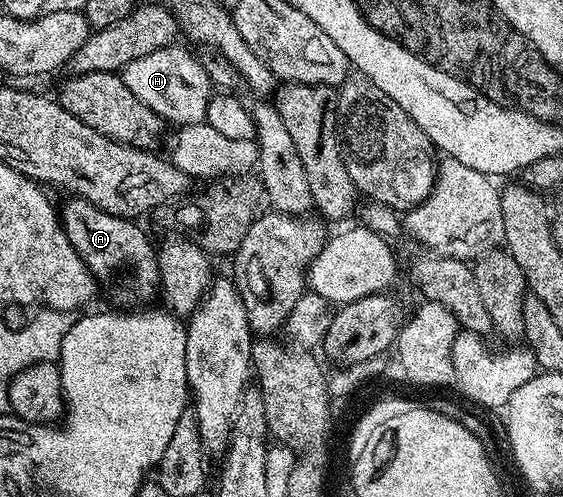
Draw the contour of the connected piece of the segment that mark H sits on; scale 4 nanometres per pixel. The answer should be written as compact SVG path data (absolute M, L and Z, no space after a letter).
M180 46L154 49L154 53L138 57L138 61L130 61L130 65L123 69L122 78L126 89L130 89L142 105L150 105L150 109L154 109L154 113L161 115L169 124L203 123L208 103L214 94L214 84L203 62Z

